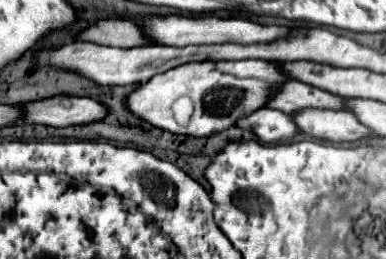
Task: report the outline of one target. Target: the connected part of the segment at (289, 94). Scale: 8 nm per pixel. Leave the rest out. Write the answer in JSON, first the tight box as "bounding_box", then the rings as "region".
{"bounding_box":[269,81,345,113],"region":[[[289,81],[269,103],[269,107],[283,113],[299,113],[303,109],[345,109],[345,101],[339,95],[333,95],[319,87],[301,81]]]}

